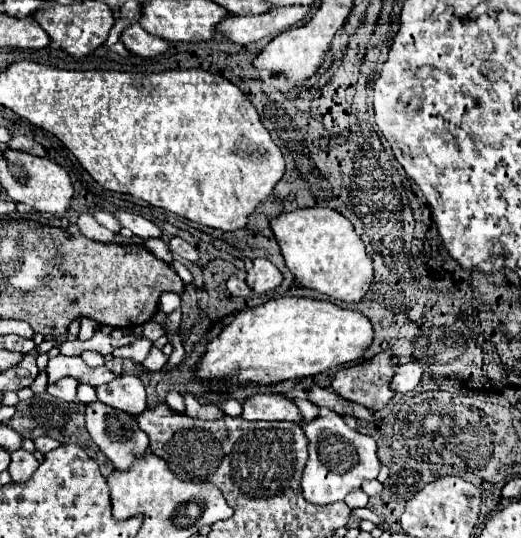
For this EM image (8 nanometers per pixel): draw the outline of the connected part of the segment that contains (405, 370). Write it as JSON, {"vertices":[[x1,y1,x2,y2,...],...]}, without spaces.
{"vertices":[[417,363,399,365,397,373,391,379,391,389,397,393,409,393,419,385,421,375,423,375,423,369]]}

